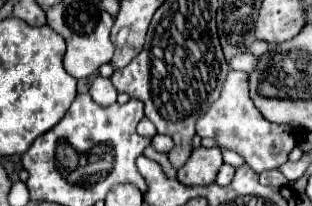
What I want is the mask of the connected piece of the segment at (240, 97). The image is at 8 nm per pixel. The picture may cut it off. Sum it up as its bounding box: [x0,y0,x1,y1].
[196,72,296,174]

